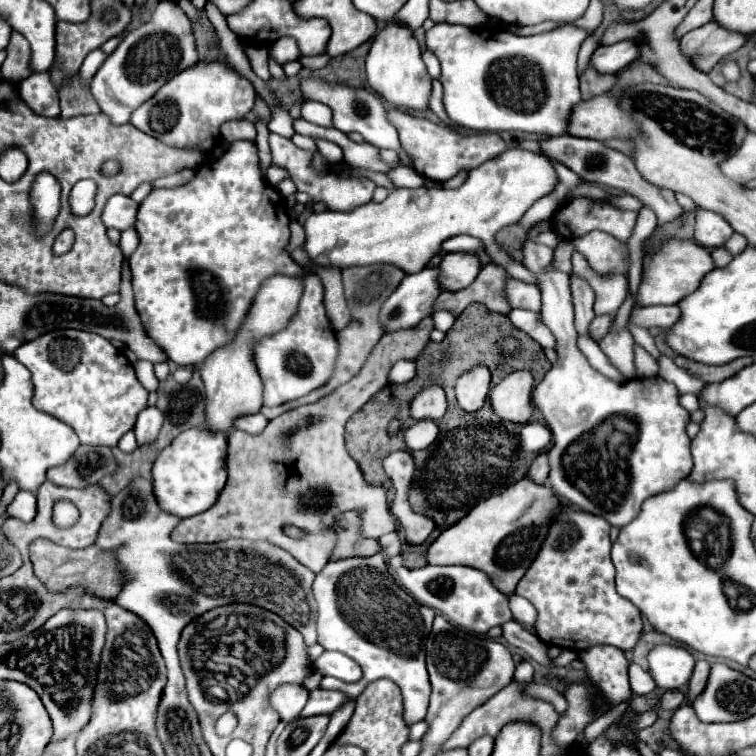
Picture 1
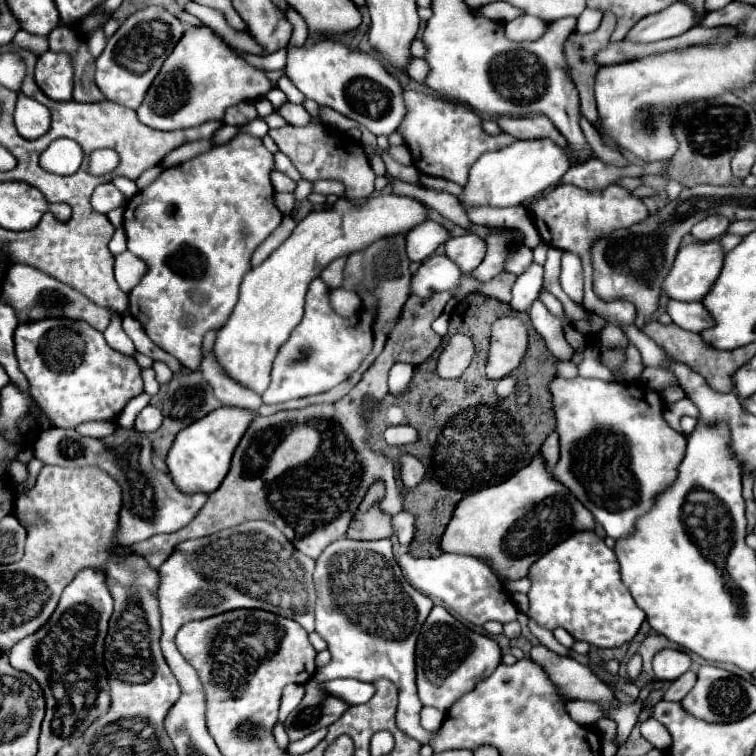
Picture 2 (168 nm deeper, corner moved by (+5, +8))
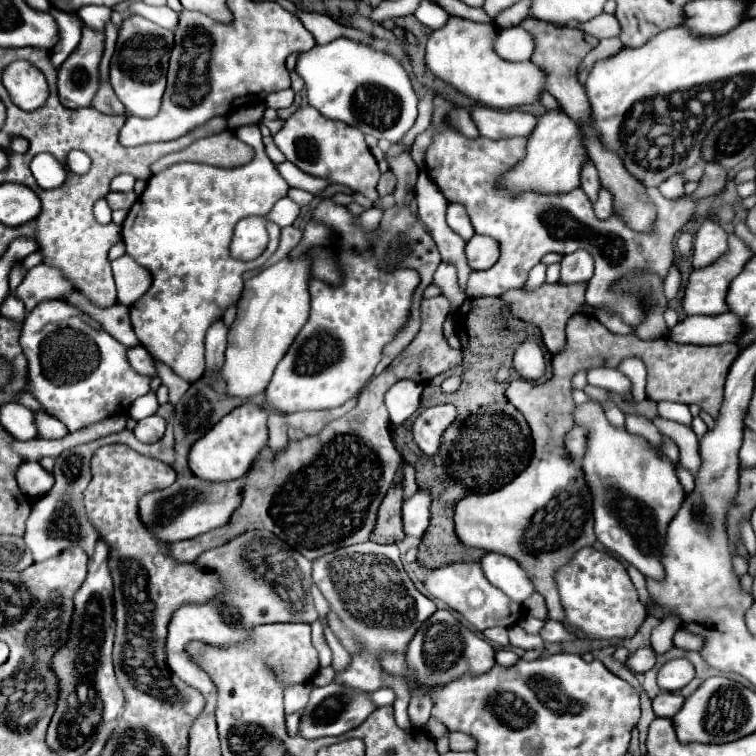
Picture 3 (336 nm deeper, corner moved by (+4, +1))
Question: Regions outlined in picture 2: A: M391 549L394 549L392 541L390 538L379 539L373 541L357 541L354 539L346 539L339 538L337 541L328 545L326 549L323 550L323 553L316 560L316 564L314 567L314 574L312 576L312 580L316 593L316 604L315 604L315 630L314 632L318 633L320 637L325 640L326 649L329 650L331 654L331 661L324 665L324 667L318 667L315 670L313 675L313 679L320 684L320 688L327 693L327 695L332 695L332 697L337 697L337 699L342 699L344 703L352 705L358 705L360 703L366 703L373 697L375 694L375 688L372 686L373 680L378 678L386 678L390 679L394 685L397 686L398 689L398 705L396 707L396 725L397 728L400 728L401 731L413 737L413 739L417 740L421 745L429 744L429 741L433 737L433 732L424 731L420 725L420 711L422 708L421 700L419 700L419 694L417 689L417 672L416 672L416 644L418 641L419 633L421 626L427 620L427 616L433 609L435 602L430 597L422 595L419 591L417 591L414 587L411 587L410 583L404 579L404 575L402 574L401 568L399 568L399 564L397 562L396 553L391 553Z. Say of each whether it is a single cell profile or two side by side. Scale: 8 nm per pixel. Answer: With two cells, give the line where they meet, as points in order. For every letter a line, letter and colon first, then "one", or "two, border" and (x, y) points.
A: two, border (371, 682), (346, 677), (323, 681), (320, 684)

